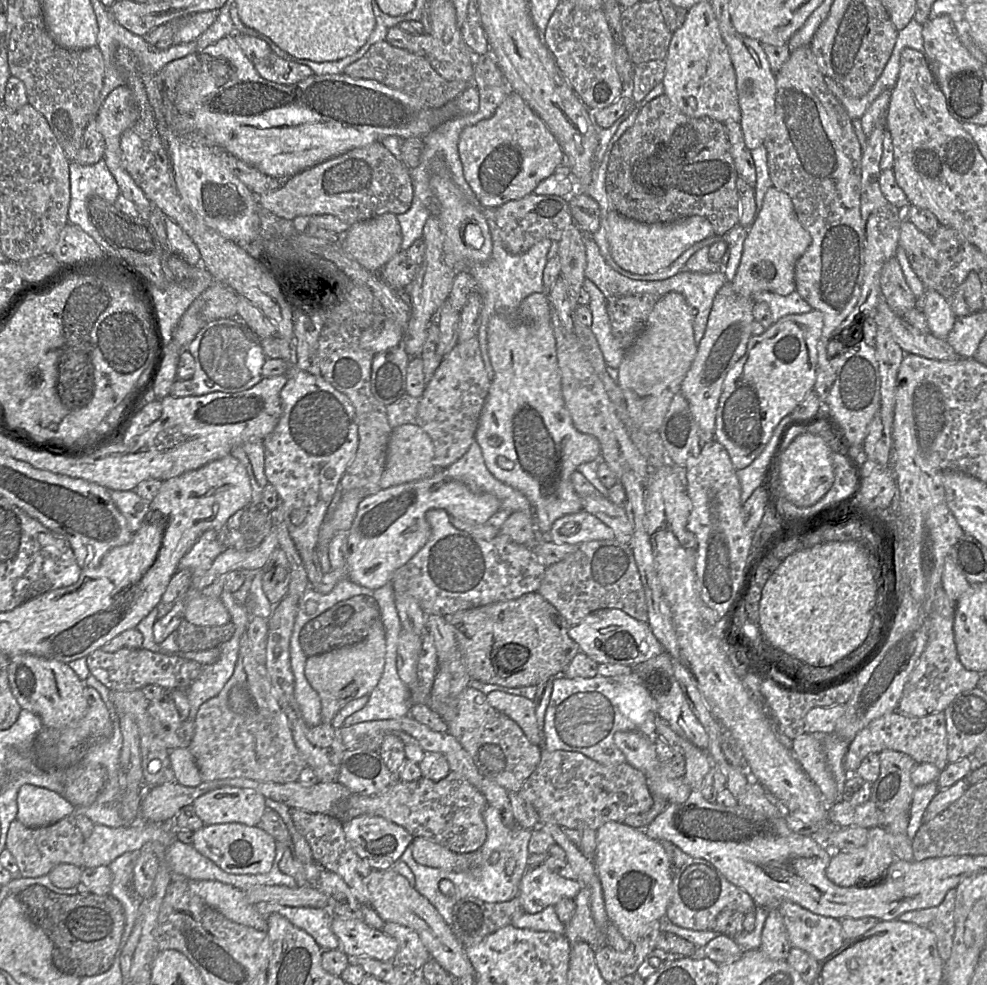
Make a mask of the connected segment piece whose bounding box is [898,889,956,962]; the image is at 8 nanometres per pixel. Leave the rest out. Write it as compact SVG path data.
M954 889L949 890L939 905L908 911L898 917L900 921L916 924L933 932L939 956L944 962L950 957L955 933L955 895Z

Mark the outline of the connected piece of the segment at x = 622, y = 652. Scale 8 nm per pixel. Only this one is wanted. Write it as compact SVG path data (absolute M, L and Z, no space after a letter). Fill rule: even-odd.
M603 608L588 614L578 624L570 626L568 635L582 652L598 664L634 667L664 651L647 622L639 621L617 608Z

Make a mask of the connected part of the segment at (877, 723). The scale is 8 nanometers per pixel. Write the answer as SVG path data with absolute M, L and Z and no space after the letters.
M894 711L880 716L860 730L849 743L843 759L843 767L847 773L854 773L868 754L880 753L887 749L903 752L912 757L917 764L931 763L940 771L943 770L948 764L944 713L938 712L924 717L906 717Z

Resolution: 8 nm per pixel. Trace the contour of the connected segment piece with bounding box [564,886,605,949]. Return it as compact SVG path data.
M583 886L574 898L575 911L566 925L565 937L571 945L586 942L595 949L605 946L603 931L596 925L591 911L591 890Z

